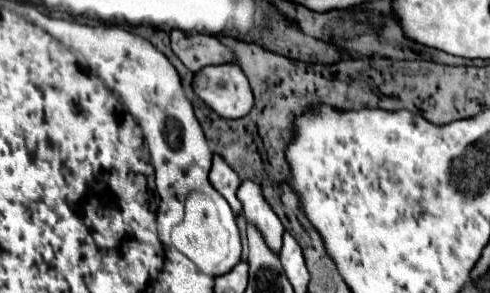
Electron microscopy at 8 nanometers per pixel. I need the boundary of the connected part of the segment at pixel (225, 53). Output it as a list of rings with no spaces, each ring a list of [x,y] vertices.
[[[171,30],[171,48],[191,72],[199,72],[209,64],[229,64],[237,60],[233,50],[207,34],[183,34],[183,30]]]

